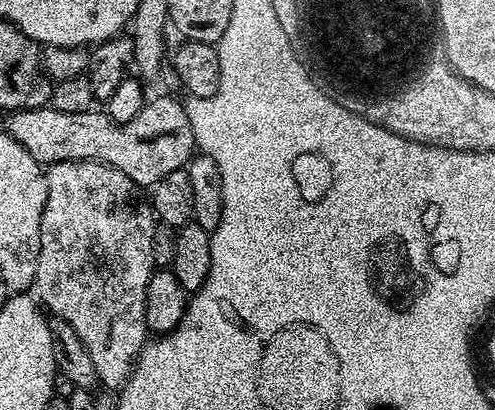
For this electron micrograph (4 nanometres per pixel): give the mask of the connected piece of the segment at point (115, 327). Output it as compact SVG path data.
M61 161L49 166L44 176L46 202L40 219L40 255L33 283L33 288L38 289L37 300L80 335L80 343L88 347L88 355L96 366L99 382L107 390L121 390L148 340L146 292L148 279L152 279L156 268L152 255L154 210L149 200L142 201L139 186L124 171L99 161Z

